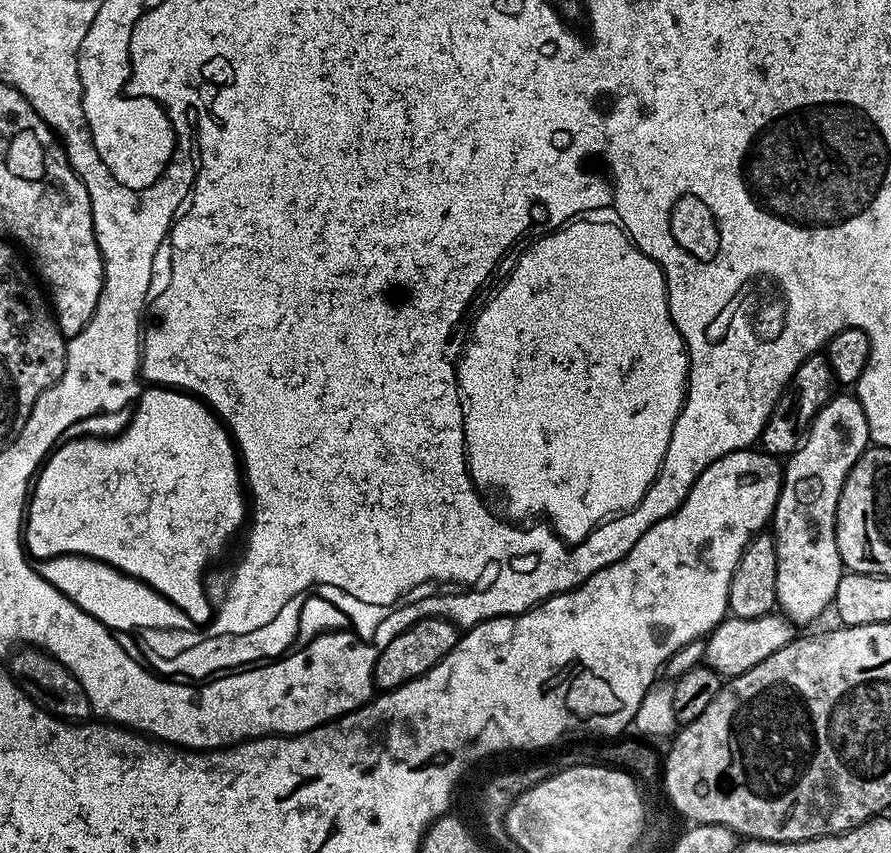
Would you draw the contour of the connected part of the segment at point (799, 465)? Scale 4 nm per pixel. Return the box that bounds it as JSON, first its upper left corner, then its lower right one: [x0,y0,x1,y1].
[770,394,870,625]

